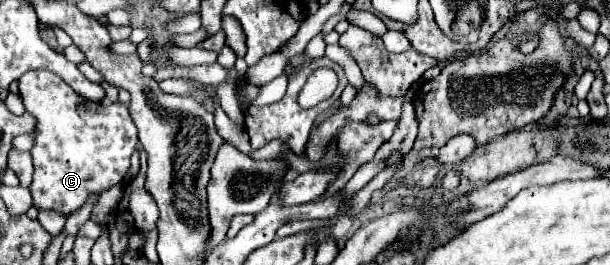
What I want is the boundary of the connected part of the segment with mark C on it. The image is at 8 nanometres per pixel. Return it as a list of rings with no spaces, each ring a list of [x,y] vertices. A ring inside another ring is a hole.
[[[32,70],[22,74],[18,80],[18,88],[26,112],[34,114],[38,120],[34,132],[36,144],[30,150],[34,158],[34,180],[30,184],[30,190],[34,206],[38,210],[44,208],[44,210],[58,210],[62,214],[72,214],[76,208],[84,204],[84,200],[92,192],[104,192],[124,180],[130,168],[130,156],[138,144],[136,126],[126,106],[122,104],[102,106],[100,102],[90,102],[78,96],[58,74],[48,70]]]

